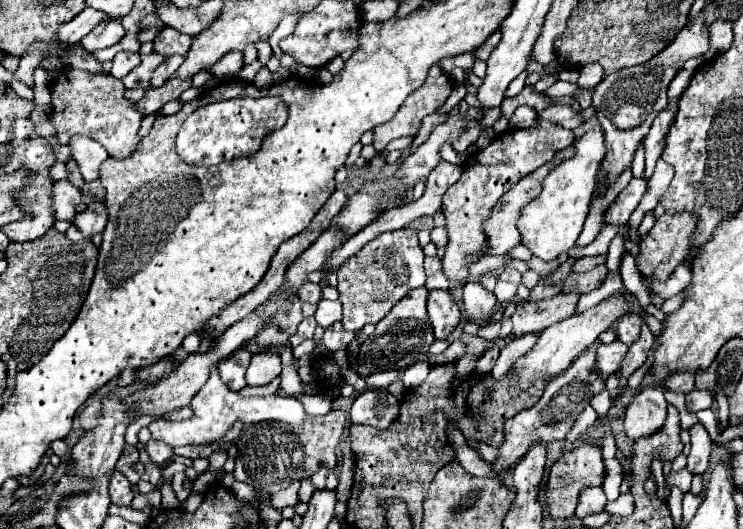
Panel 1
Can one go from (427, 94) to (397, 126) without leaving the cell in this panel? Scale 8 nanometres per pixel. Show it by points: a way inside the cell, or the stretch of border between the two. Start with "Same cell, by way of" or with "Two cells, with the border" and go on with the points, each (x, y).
Same cell, by way of (411, 107)

